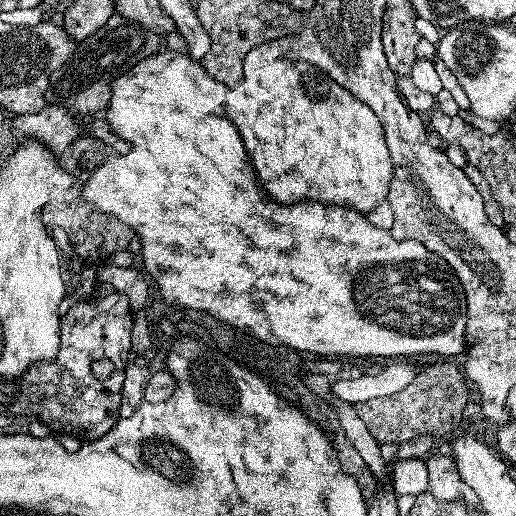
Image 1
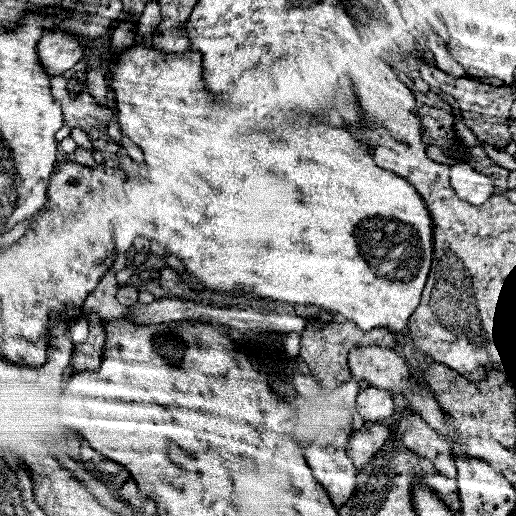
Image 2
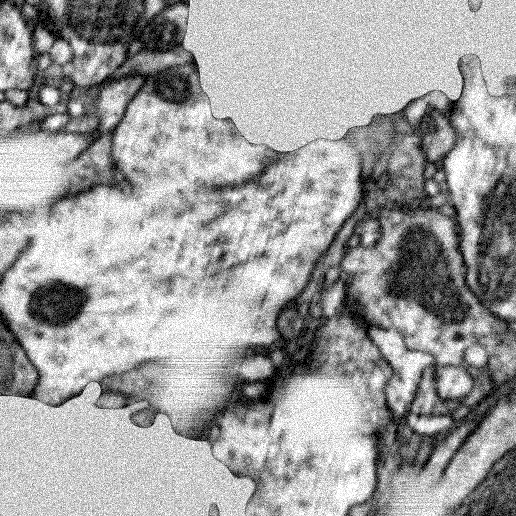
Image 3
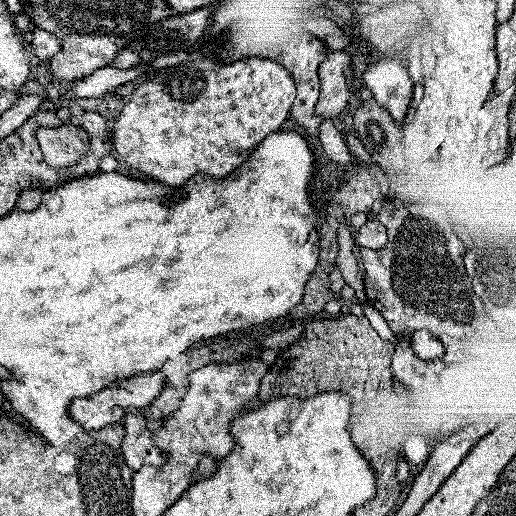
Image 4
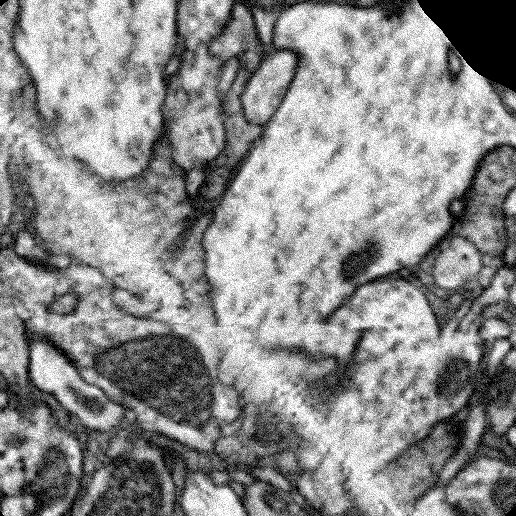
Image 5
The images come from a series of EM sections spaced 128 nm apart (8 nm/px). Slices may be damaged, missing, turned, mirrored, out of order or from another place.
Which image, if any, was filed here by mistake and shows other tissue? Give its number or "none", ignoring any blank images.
none

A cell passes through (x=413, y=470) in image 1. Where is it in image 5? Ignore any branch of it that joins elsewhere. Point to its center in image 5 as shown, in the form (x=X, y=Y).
(x=334, y=198)

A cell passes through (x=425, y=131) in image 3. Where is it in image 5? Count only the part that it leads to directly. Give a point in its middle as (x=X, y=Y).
(x=265, y=505)

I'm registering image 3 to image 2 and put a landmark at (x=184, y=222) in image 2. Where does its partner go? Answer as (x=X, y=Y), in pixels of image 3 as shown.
(x=275, y=280)

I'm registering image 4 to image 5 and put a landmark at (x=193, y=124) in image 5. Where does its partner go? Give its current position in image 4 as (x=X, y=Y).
(x=224, y=406)

